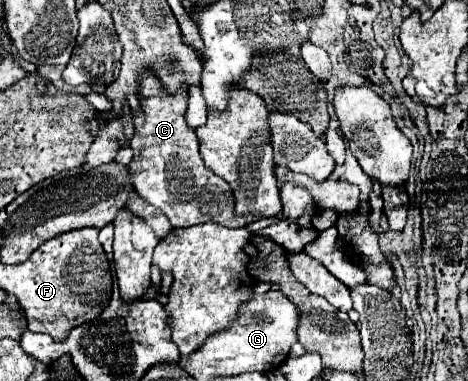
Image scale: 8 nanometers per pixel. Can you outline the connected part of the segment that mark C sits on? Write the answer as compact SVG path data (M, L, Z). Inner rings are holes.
M144 68L138 74L138 100L142 114L134 114L134 136L130 140L130 148L134 150L134 158L128 164L128 170L132 174L134 190L152 206L162 210L170 224L174 228L188 228L202 222L216 222L228 228L242 228L246 224L252 224L258 220L258 216L242 214L238 216L234 212L234 194L230 184L216 176L210 168L206 168L204 160L198 152L198 138L194 130L186 124L186 110L188 110L188 86L182 84L174 94L166 90L166 86L160 82L158 74L152 68Z

